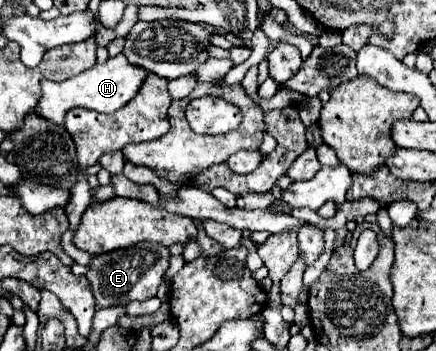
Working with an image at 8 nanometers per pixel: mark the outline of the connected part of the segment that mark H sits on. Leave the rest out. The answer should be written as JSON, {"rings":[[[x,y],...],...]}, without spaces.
{"rings":[[[120,53],[112,59],[108,59],[106,63],[96,63],[92,69],[88,69],[68,81],[42,79],[40,81],[42,99],[34,107],[34,113],[56,125],[60,125],[60,121],[64,121],[64,115],[74,107],[84,107],[84,109],[92,109],[92,111],[100,111],[100,113],[114,113],[120,107],[124,107],[138,93],[146,75],[148,75],[148,71],[128,63],[128,59]]]}

